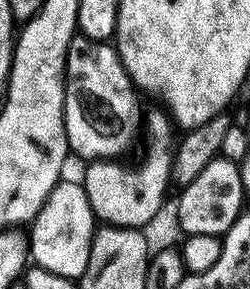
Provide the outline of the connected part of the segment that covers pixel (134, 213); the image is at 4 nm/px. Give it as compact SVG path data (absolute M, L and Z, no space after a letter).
M165 110L145 112L146 152L135 167L117 163L114 157L98 157L87 162L86 176L80 179L82 188L88 193L88 201L94 210L95 220L114 227L136 227L142 229L152 220L156 211L168 198L166 186L171 186L170 169L174 166L176 150L175 124Z

